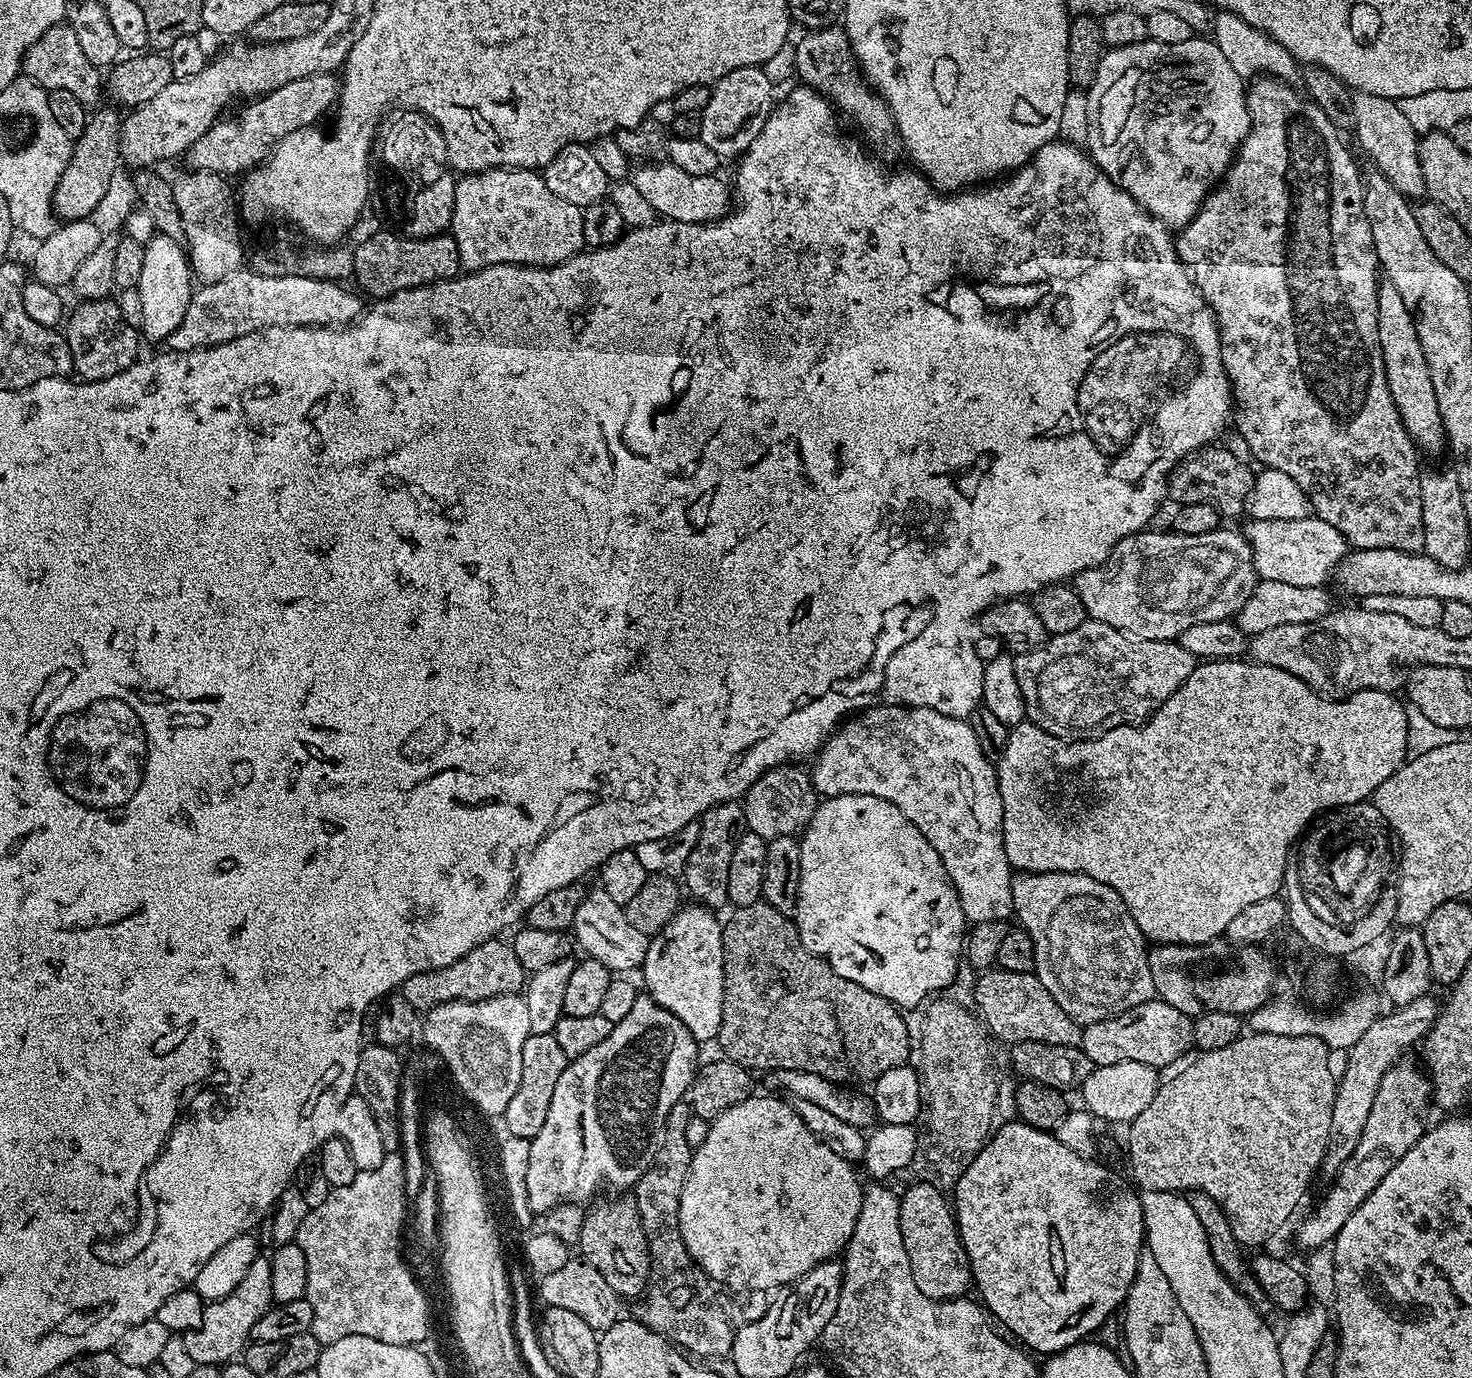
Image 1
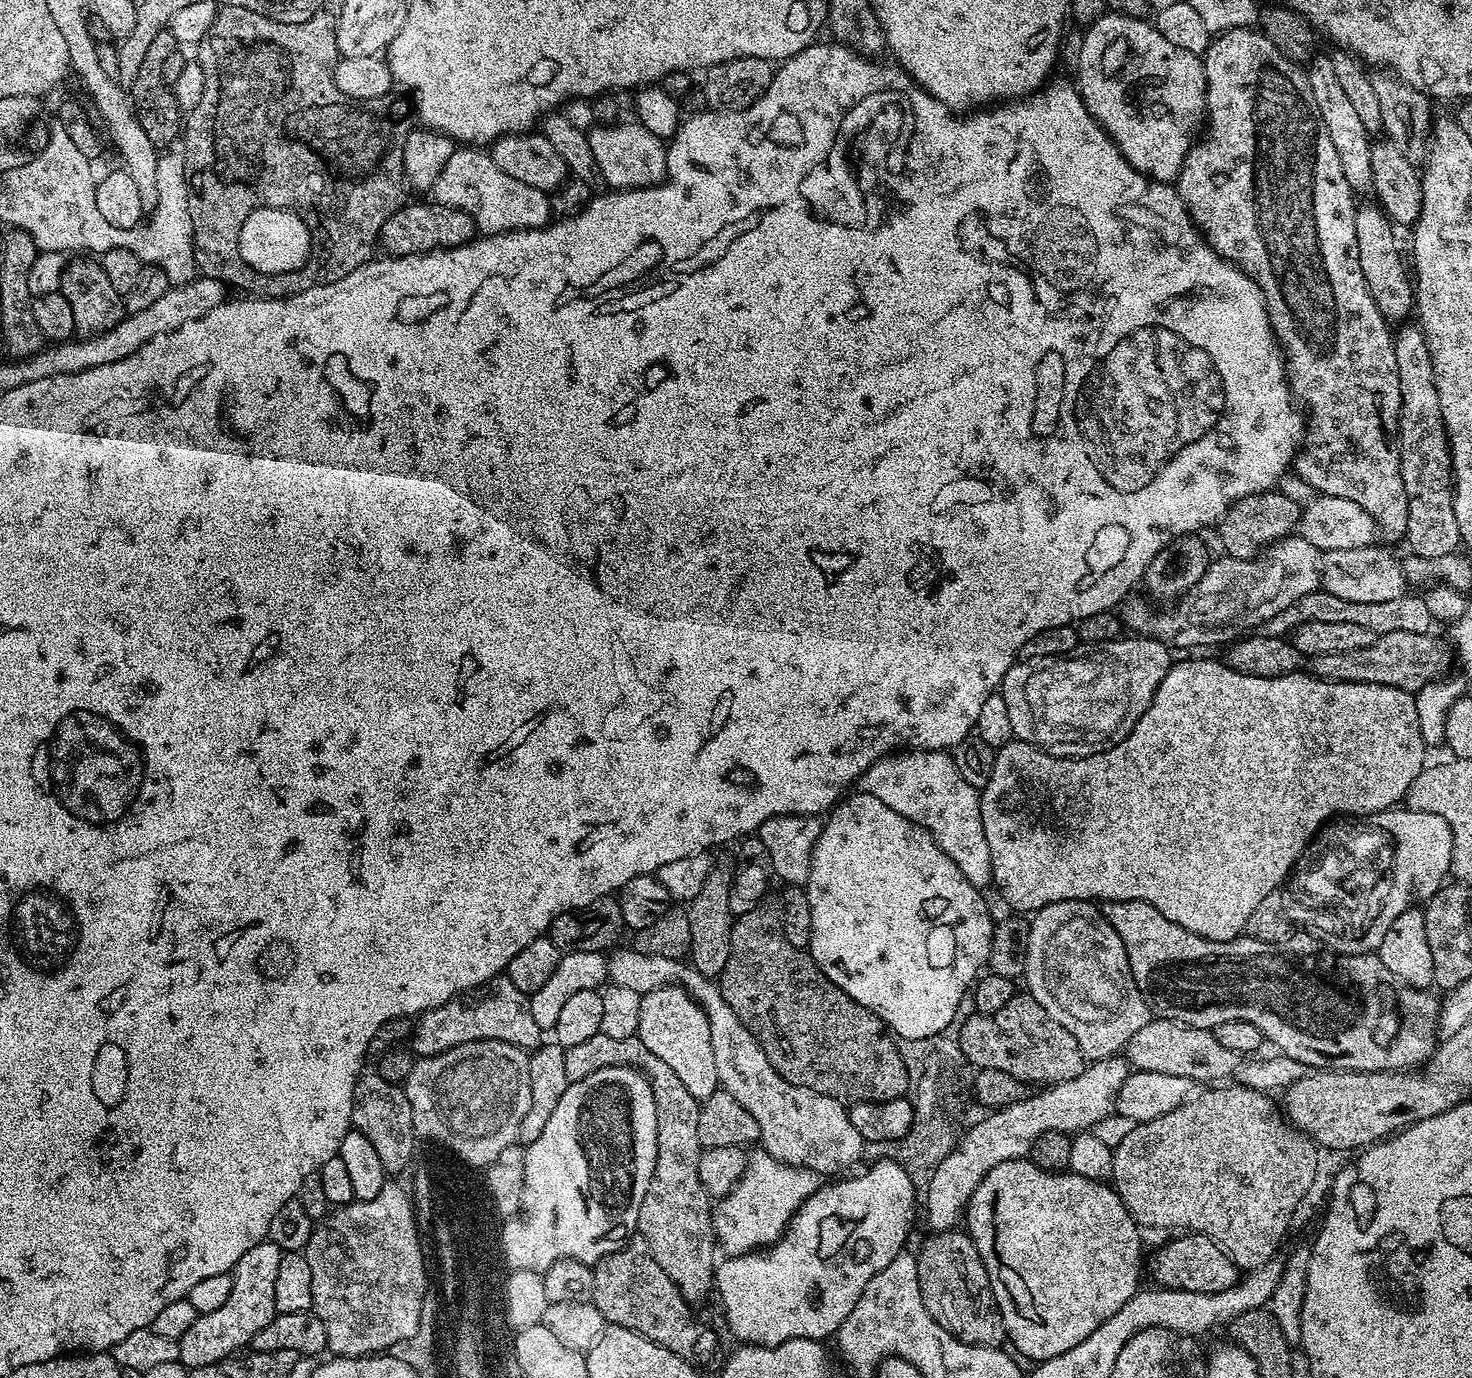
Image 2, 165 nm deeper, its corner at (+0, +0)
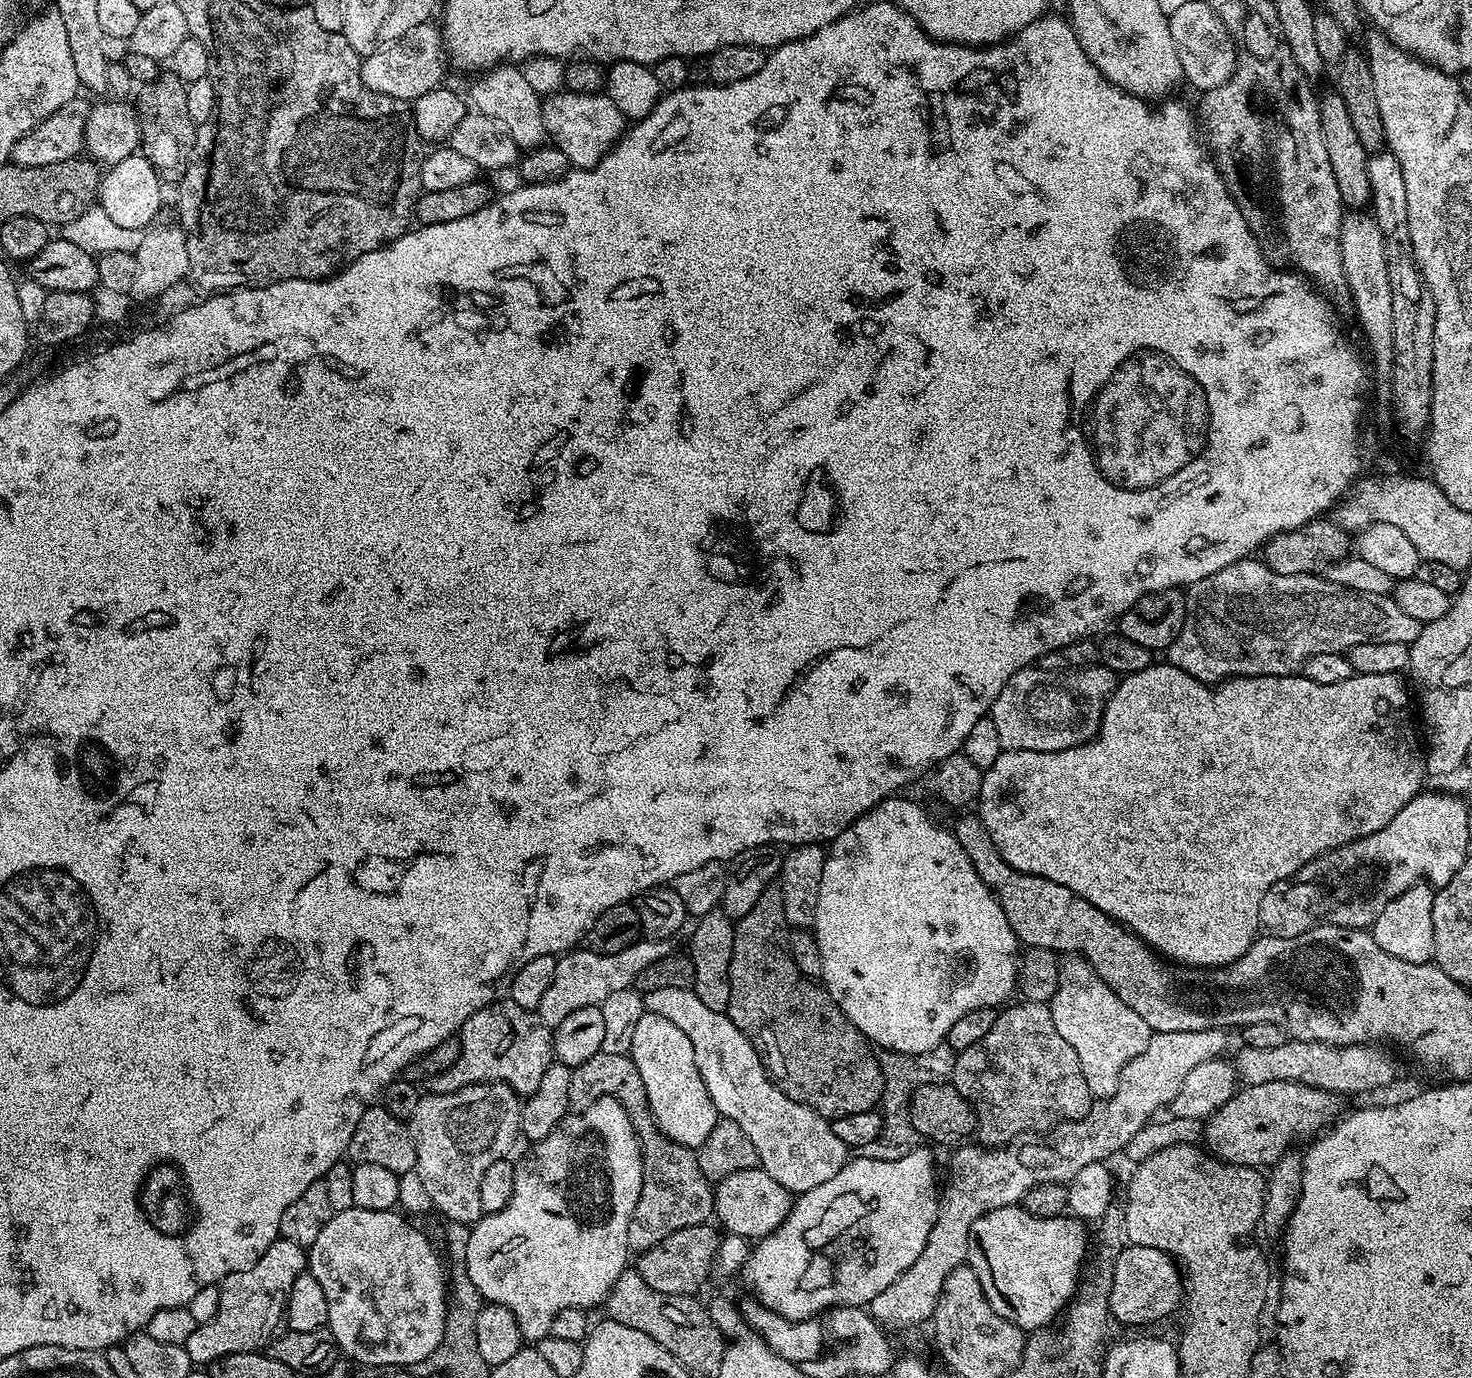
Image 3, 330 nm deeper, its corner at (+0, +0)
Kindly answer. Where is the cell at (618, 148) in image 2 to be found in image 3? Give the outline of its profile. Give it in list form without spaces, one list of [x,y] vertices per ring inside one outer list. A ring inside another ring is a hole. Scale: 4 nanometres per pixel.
[[[561,90],[543,101],[545,133],[551,143],[566,154],[572,168],[592,168],[612,149],[612,145],[624,135],[626,121],[623,114],[614,106],[614,102],[606,94],[578,94]]]

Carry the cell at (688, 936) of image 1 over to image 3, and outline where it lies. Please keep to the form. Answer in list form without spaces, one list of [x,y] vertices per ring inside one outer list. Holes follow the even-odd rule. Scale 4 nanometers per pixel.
[[[646,1010],[634,1029],[630,1055],[634,1066],[638,1066],[638,1074],[642,1074],[652,1117],[661,1134],[676,1144],[698,1150],[702,1142],[706,1142],[710,1130],[714,1130],[718,1113],[706,1090],[706,1082],[702,1082],[702,1074],[698,1074],[694,1046],[690,1046],[690,1038],[686,1038],[682,1026],[674,1026],[670,1018]]]

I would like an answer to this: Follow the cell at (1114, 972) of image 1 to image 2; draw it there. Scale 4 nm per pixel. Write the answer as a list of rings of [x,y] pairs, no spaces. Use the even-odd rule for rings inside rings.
[[[1059,900],[1035,912],[1028,925],[1026,971],[1024,971],[1022,980],[1023,983],[1028,983],[1027,995],[1033,996],[1038,1002],[1038,1006],[1042,1006],[1042,1010],[1046,1010],[1046,1014],[1050,1014],[1050,1018],[1054,1018],[1054,1022],[1058,1022],[1058,1026],[1066,1026],[1066,1030],[1070,1030],[1070,1034],[1074,1034],[1082,1054],[1089,1061],[1105,1060],[1108,1056],[1123,1053],[1130,1038],[1134,1038],[1134,1034],[1138,1034],[1138,1030],[1142,1030],[1142,1026],[1146,1026],[1150,1019],[1148,1003],[1142,998],[1142,990],[1138,990],[1138,986],[1134,982],[1134,974],[1130,974],[1130,962],[1126,958],[1126,946],[1122,946],[1122,938],[1118,938],[1118,930],[1114,930],[1114,926],[1110,926],[1103,911],[1090,900]]]

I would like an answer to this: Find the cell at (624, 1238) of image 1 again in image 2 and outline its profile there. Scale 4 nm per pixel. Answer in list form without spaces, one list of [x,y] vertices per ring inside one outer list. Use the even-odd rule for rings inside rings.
[[[629,1239],[624,1247],[595,1264],[590,1300],[602,1314],[605,1325],[636,1332],[683,1360],[692,1362],[695,1356],[712,1356],[716,1352],[715,1334],[696,1321],[693,1305],[674,1286],[670,1274],[654,1262],[654,1254],[650,1254],[642,1239]]]

